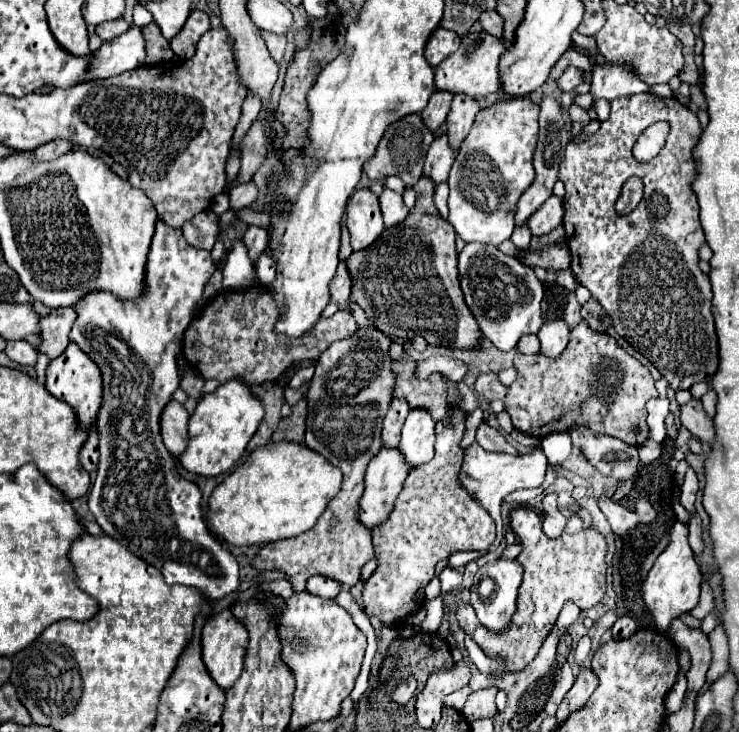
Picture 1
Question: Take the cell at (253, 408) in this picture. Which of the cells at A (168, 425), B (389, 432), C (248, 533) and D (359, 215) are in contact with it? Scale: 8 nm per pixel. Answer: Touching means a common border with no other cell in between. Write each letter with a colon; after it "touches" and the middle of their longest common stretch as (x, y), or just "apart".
A: touches (187, 436)
B: apart
C: touches (235, 466)
D: apart

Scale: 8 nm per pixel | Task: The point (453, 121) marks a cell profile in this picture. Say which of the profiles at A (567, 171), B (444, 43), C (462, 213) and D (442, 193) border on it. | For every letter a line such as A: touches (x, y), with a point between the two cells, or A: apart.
A: apart
B: apart
C: touches (468, 133)
D: apart

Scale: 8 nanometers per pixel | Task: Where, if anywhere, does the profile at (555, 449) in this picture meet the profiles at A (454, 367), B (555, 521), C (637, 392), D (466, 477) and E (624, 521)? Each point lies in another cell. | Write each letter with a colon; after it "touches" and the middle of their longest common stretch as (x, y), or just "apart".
A: apart
B: apart
C: touches (554, 431)
D: touches (545, 455)
E: apart

